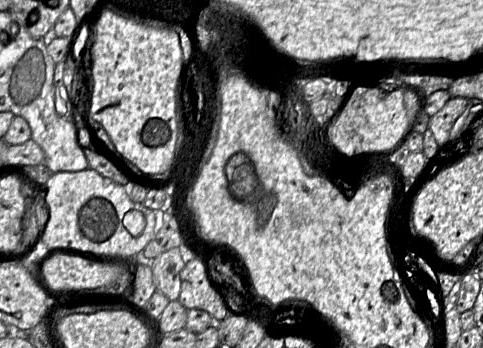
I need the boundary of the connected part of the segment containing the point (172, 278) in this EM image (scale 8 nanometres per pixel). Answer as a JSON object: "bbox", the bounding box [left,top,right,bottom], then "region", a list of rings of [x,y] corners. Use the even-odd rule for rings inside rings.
{"bbox":[152,247,185,301],"region":[[[178,247],[165,251],[152,260],[152,274],[156,291],[165,295],[169,301],[177,300],[179,297],[181,286],[180,271],[184,268],[184,266],[185,262],[181,257]]]}

